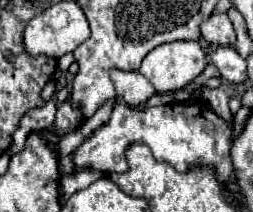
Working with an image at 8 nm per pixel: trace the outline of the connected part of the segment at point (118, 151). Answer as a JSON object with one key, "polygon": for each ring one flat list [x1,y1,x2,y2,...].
{"polygon":[[203,100,191,106,173,102,173,104,155,106,147,110,133,110,133,108,127,108,123,102,119,102,113,108,111,120,99,130,95,130,93,136,89,136,73,152,73,168,97,170,101,174,125,172,127,170,125,150,133,142,147,144,157,160,171,164,179,172,185,172,187,166,191,164,205,164,205,166,215,166,221,184,225,184,225,180,233,176,233,164,229,158,231,130,225,120,221,120,209,106,205,106]]}

